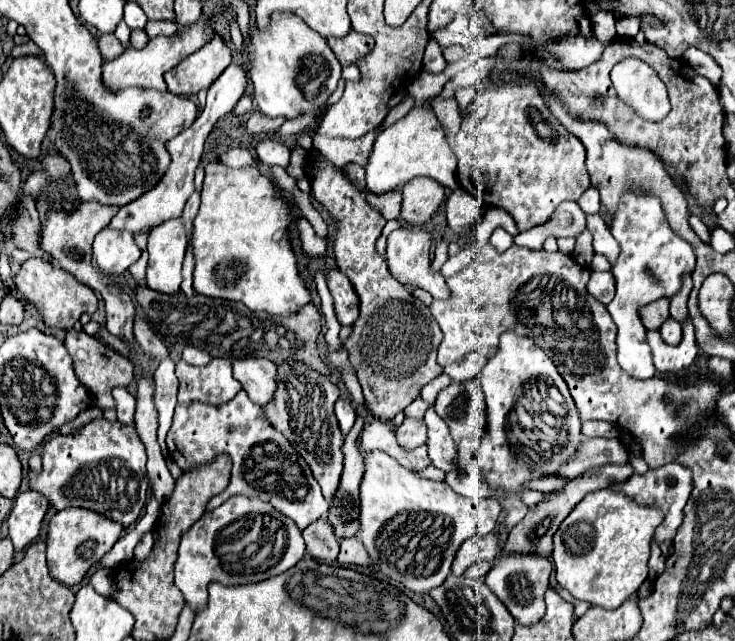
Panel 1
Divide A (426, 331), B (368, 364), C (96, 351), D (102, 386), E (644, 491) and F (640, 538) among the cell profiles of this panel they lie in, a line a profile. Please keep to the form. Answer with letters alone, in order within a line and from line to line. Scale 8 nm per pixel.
A B
C D
E
F

